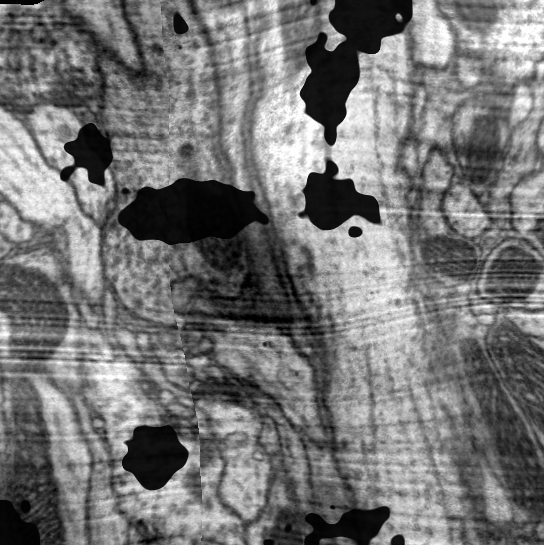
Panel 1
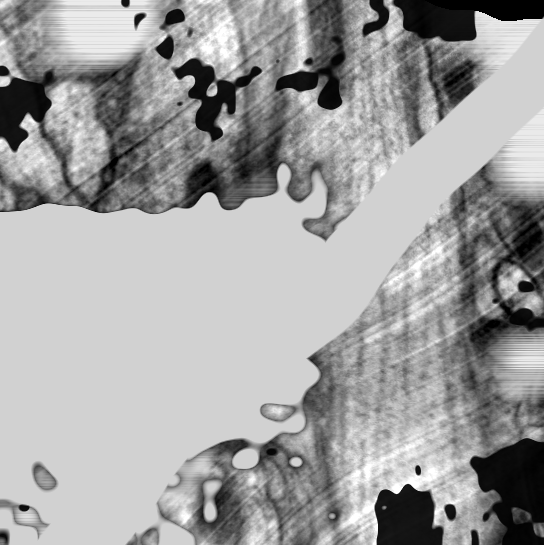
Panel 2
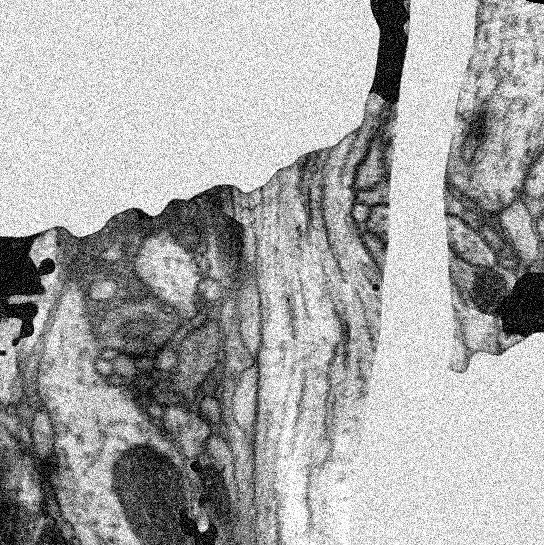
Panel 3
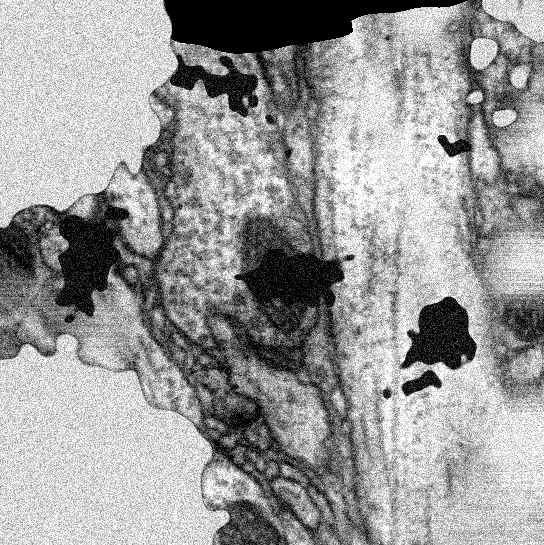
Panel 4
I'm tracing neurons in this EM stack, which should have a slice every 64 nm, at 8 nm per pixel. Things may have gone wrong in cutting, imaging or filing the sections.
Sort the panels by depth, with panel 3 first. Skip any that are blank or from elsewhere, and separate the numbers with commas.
3, 4, 2, 1

